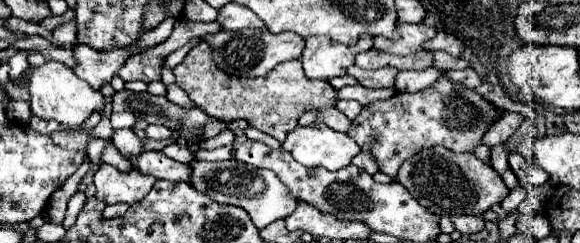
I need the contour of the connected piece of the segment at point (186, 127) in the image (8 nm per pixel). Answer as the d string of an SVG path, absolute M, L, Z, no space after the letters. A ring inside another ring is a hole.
M122 90L122 92L116 92L114 94L114 100L112 100L112 116L110 116L110 122L112 122L112 128L118 130L118 128L132 128L136 120L146 120L150 124L160 124L160 126L166 126L170 132L178 132L178 136L188 144L188 146L196 146L208 138L214 138L218 136L230 122L228 120L218 120L214 116L208 116L204 110L200 110L198 106L192 106L192 108L184 108L184 106L178 106L178 104L172 104L166 96L150 96L148 92L128 92L128 90Z

